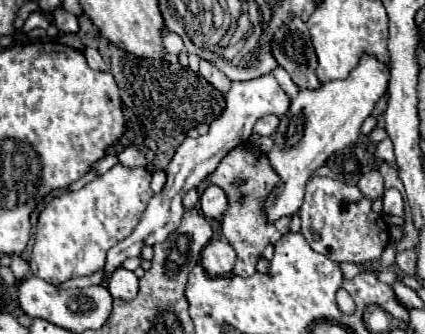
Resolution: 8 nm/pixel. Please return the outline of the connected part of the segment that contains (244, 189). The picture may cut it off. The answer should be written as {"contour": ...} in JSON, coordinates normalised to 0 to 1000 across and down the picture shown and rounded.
{"contour":[[[567,428],[548,452],[539,452],[529,464],[529,476],[520,476],[515,500],[492,524],[492,548],[520,560],[539,596],[539,626],[520,662],[520,680],[525,680],[525,704],[534,710],[539,734],[558,757],[558,787],[553,787],[548,823],[591,829],[600,817],[600,787],[614,769],[619,746],[633,728],[647,728],[661,704],[671,704],[680,692],[685,650],[661,650],[661,656],[633,668],[619,638],[619,602],[633,590],[633,578],[656,548],[656,524],[642,512],[633,470],[624,458],[605,452],[600,440],[591,440],[581,428]]]}

